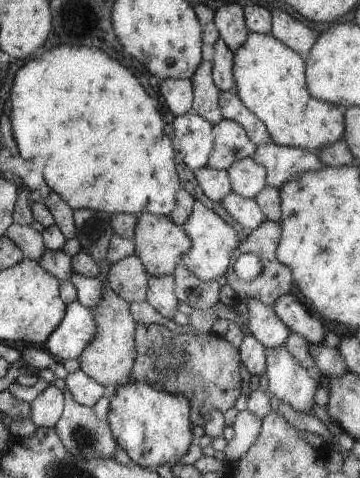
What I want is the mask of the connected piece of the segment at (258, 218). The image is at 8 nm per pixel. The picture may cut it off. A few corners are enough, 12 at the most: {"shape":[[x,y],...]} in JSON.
{"shape":[[231,191],[221,202],[247,232],[267,219],[253,198]]}

